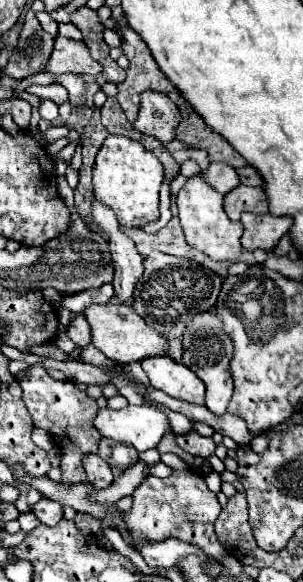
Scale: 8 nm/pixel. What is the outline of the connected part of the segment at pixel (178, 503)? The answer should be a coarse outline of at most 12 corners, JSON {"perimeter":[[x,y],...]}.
{"perimeter":[[196,471],[154,475],[124,513],[132,547],[180,539],[212,559],[220,503]]}

